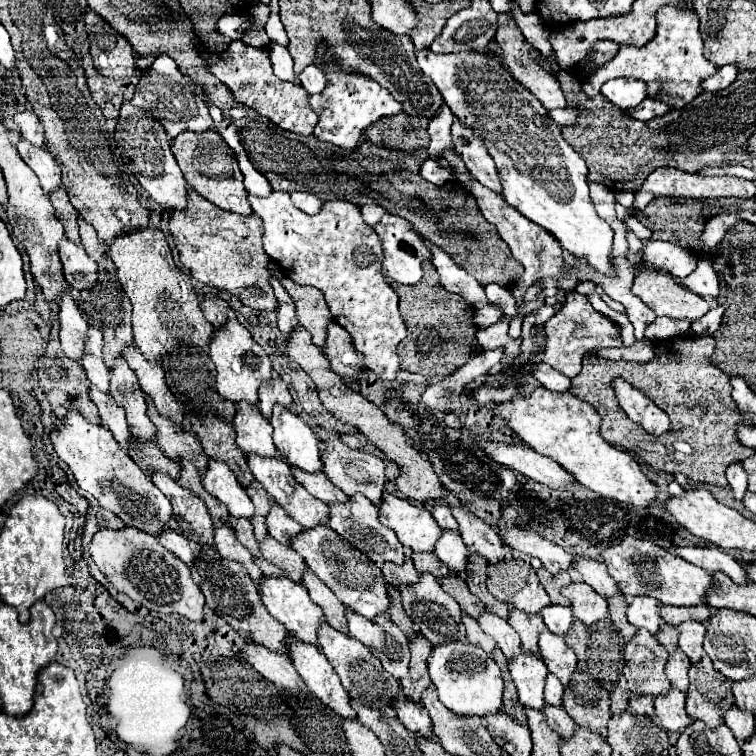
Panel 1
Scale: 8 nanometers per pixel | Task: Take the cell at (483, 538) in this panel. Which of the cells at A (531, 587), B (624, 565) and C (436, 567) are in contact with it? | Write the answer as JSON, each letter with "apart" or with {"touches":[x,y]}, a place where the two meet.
{"A":{"touches":[498,561]},"B":"apart","C":"apart"}

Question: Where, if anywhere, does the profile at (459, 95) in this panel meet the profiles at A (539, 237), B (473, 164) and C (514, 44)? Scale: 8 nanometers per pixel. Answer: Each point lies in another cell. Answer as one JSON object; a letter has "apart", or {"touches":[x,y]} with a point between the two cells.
{"A":{"touches":[533,222]},"B":{"touches":[485,149]},"C":{"touches":[521,84]}}

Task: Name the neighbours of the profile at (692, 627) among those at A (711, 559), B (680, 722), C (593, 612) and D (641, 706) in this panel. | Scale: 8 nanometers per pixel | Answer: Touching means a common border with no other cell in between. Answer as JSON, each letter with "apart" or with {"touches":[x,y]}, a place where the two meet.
{"A":"apart","B":"apart","C":"apart","D":"apart"}

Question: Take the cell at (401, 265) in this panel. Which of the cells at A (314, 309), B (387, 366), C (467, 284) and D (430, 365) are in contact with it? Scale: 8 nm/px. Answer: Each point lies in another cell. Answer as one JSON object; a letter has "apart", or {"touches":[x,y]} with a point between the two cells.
{"A":"apart","B":{"touches":[382,252]},"C":{"touches":[428,249]},"D":{"touches":[402,283]}}

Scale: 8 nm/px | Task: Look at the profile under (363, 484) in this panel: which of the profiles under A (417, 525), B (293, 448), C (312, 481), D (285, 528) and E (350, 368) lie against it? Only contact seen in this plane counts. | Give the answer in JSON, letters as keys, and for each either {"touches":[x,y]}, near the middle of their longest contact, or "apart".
{"A":{"touches":[381,498]},"B":{"touches":[320,455]},"C":{"touches":[333,484]},"D":"apart","E":"apart"}

